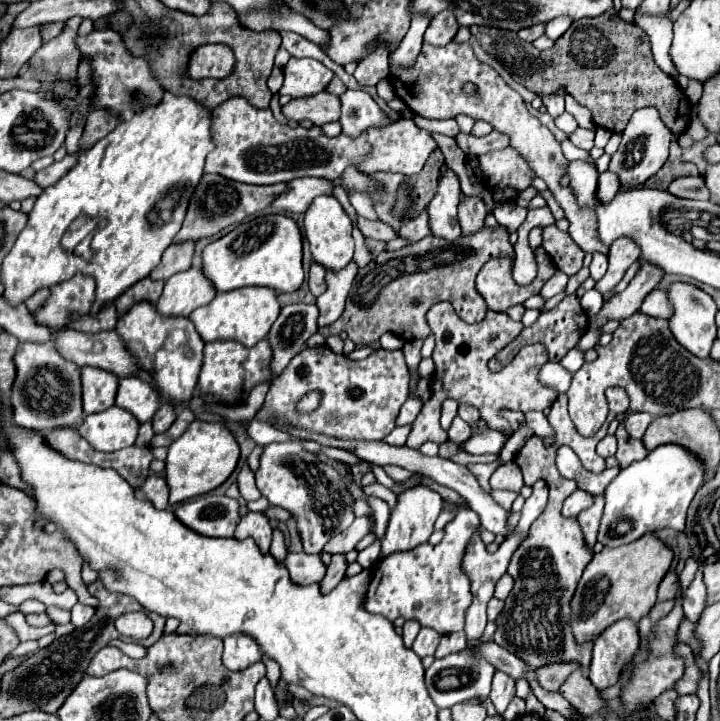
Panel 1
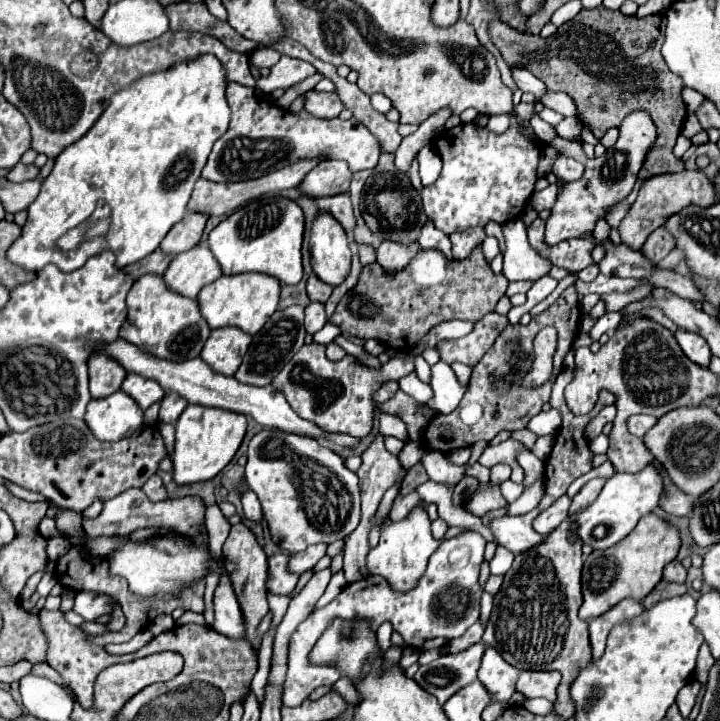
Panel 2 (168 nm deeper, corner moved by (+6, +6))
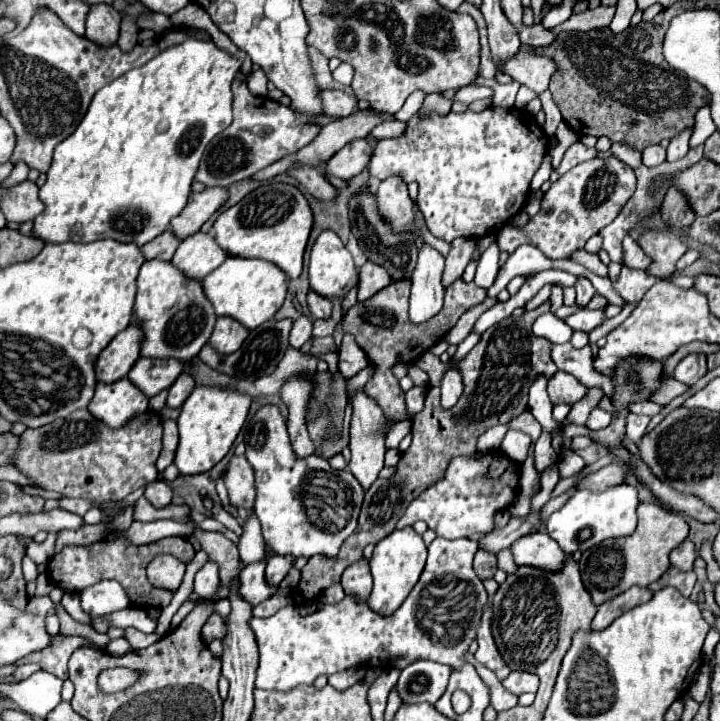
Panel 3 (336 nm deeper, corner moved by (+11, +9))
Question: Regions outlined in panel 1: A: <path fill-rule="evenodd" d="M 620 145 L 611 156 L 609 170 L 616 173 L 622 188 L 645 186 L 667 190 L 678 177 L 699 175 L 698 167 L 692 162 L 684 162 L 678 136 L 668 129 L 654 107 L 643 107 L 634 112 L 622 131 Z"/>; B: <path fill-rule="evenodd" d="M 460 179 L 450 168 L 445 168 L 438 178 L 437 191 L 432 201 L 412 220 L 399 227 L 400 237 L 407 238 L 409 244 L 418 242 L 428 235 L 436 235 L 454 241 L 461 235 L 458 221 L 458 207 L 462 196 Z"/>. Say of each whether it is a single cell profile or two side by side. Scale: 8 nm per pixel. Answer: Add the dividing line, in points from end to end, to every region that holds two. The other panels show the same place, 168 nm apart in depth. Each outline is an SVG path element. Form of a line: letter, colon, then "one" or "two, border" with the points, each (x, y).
A: two, border (675, 141), (670, 145), (667, 159), (644, 185)
B: two, border (428, 206), (427, 214), (431, 233)

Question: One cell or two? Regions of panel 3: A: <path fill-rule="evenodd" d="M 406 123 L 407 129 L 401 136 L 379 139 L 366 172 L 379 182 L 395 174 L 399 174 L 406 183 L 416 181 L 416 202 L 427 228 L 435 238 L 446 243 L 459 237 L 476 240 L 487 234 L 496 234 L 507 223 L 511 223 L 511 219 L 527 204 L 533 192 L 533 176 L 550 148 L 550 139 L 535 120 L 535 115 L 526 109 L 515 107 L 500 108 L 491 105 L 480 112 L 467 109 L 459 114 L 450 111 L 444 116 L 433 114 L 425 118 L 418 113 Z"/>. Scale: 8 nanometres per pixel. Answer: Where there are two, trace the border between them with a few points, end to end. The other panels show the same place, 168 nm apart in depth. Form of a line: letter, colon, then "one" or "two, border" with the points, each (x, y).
A: one

